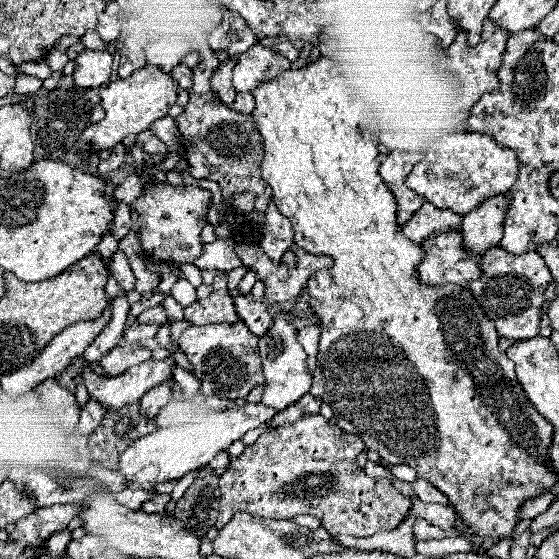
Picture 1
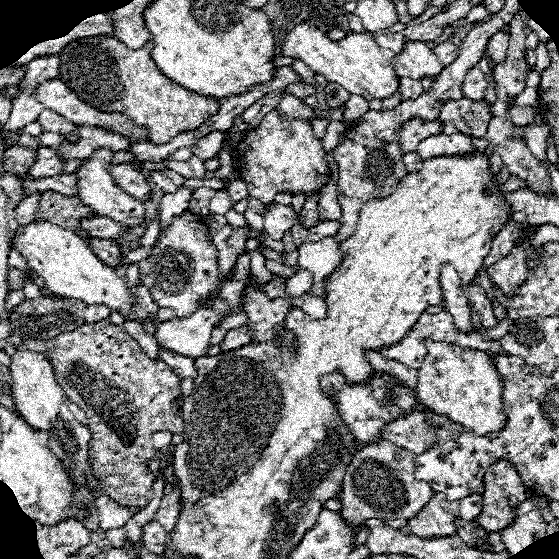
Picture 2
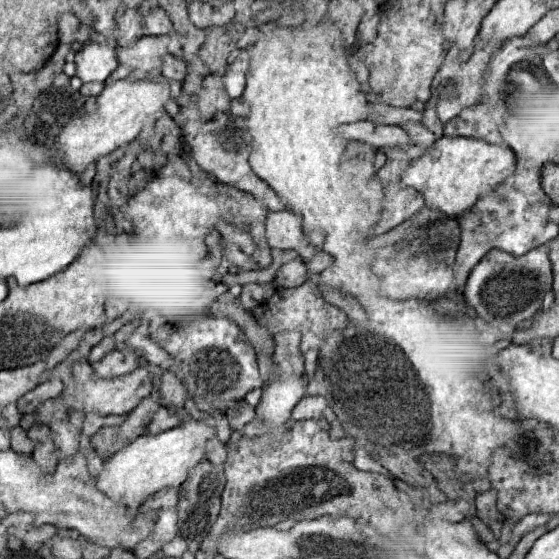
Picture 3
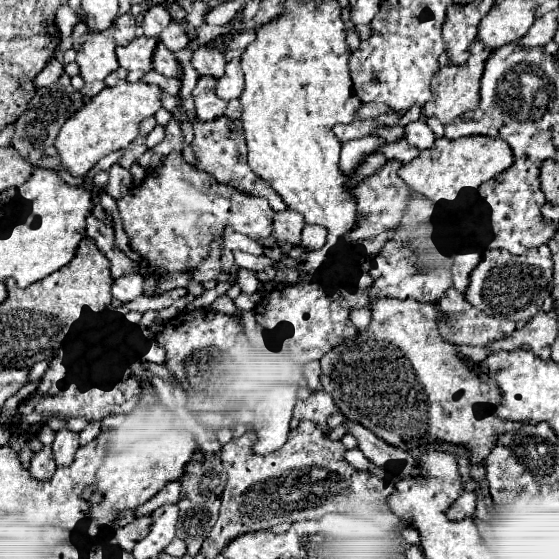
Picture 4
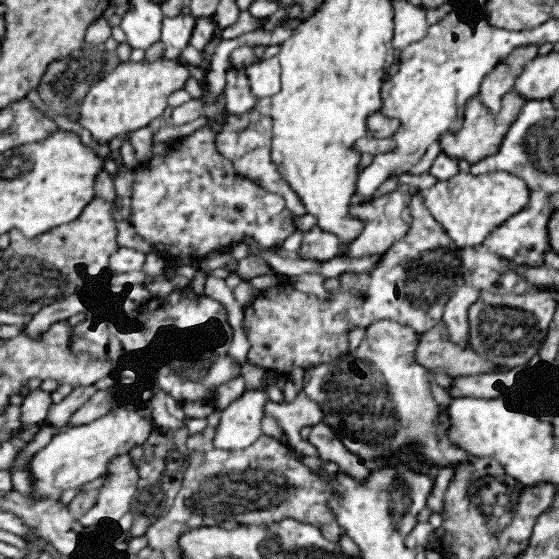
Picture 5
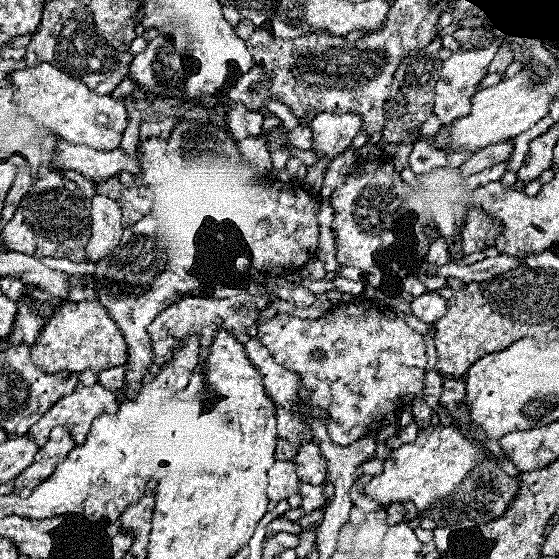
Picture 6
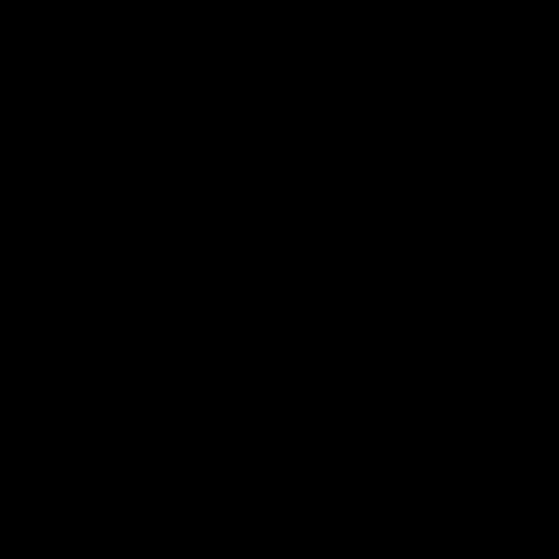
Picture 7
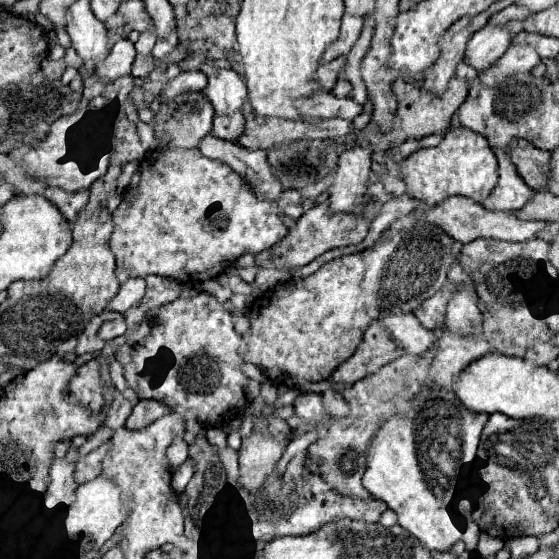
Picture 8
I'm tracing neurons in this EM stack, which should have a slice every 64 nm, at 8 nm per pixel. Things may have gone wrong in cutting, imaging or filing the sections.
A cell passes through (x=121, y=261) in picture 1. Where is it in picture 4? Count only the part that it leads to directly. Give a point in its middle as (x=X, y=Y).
(x=127, y=289)

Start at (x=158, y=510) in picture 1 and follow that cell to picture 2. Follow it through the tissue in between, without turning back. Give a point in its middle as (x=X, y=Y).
(x=15, y=279)

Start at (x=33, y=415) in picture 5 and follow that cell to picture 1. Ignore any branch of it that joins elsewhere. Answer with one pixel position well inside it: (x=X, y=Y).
(x=60, y=405)

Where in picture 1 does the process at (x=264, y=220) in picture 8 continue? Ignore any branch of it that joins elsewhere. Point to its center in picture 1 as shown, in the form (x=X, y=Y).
(x=173, y=217)

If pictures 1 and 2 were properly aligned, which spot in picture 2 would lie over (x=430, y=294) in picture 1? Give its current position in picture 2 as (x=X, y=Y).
(x=340, y=418)

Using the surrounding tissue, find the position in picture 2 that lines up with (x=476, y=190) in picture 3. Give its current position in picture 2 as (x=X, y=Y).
(x=453, y=408)

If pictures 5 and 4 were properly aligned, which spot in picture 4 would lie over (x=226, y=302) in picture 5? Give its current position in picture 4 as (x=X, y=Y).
(x=231, y=312)

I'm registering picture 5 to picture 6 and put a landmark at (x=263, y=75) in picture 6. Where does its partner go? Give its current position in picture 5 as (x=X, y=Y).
(x=310, y=483)

